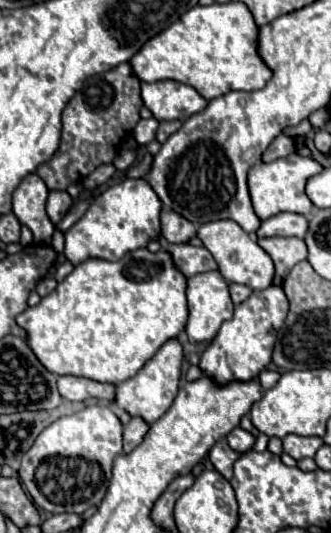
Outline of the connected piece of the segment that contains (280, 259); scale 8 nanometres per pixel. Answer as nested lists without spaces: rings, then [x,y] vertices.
[[[264,238],[264,242],[258,242],[266,254],[272,258],[276,274],[274,274],[274,286],[282,286],[288,272],[308,256],[308,248],[300,238]]]

